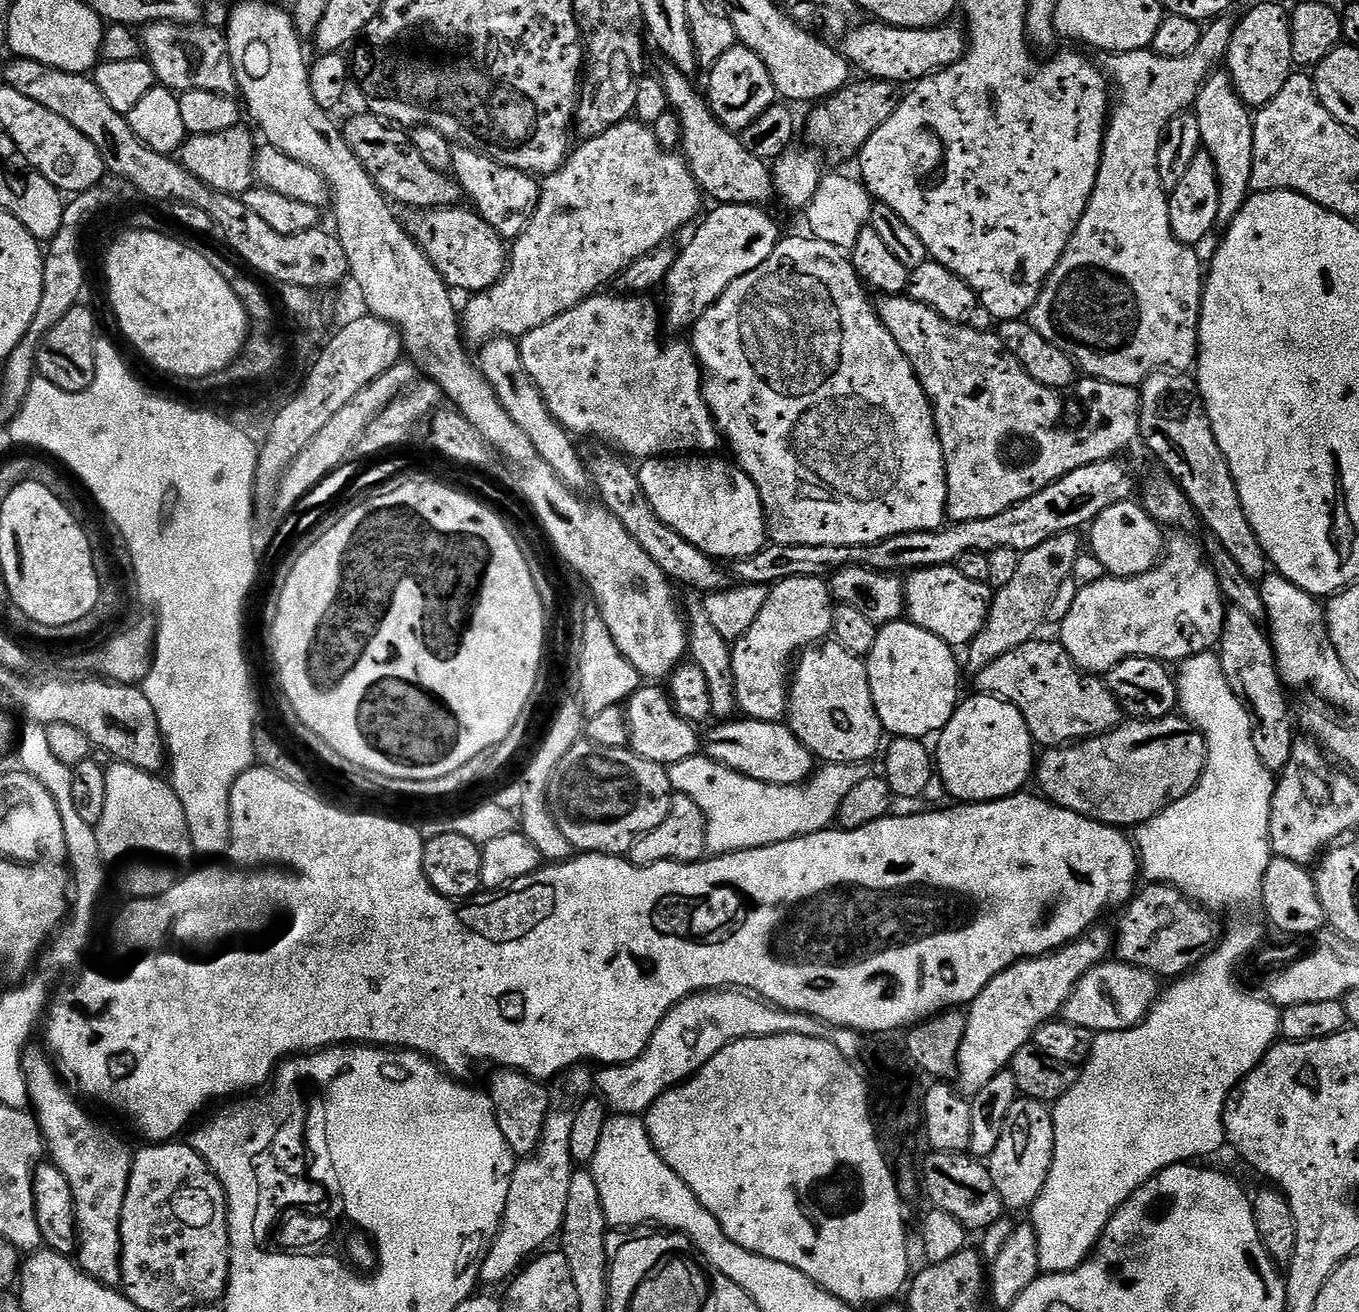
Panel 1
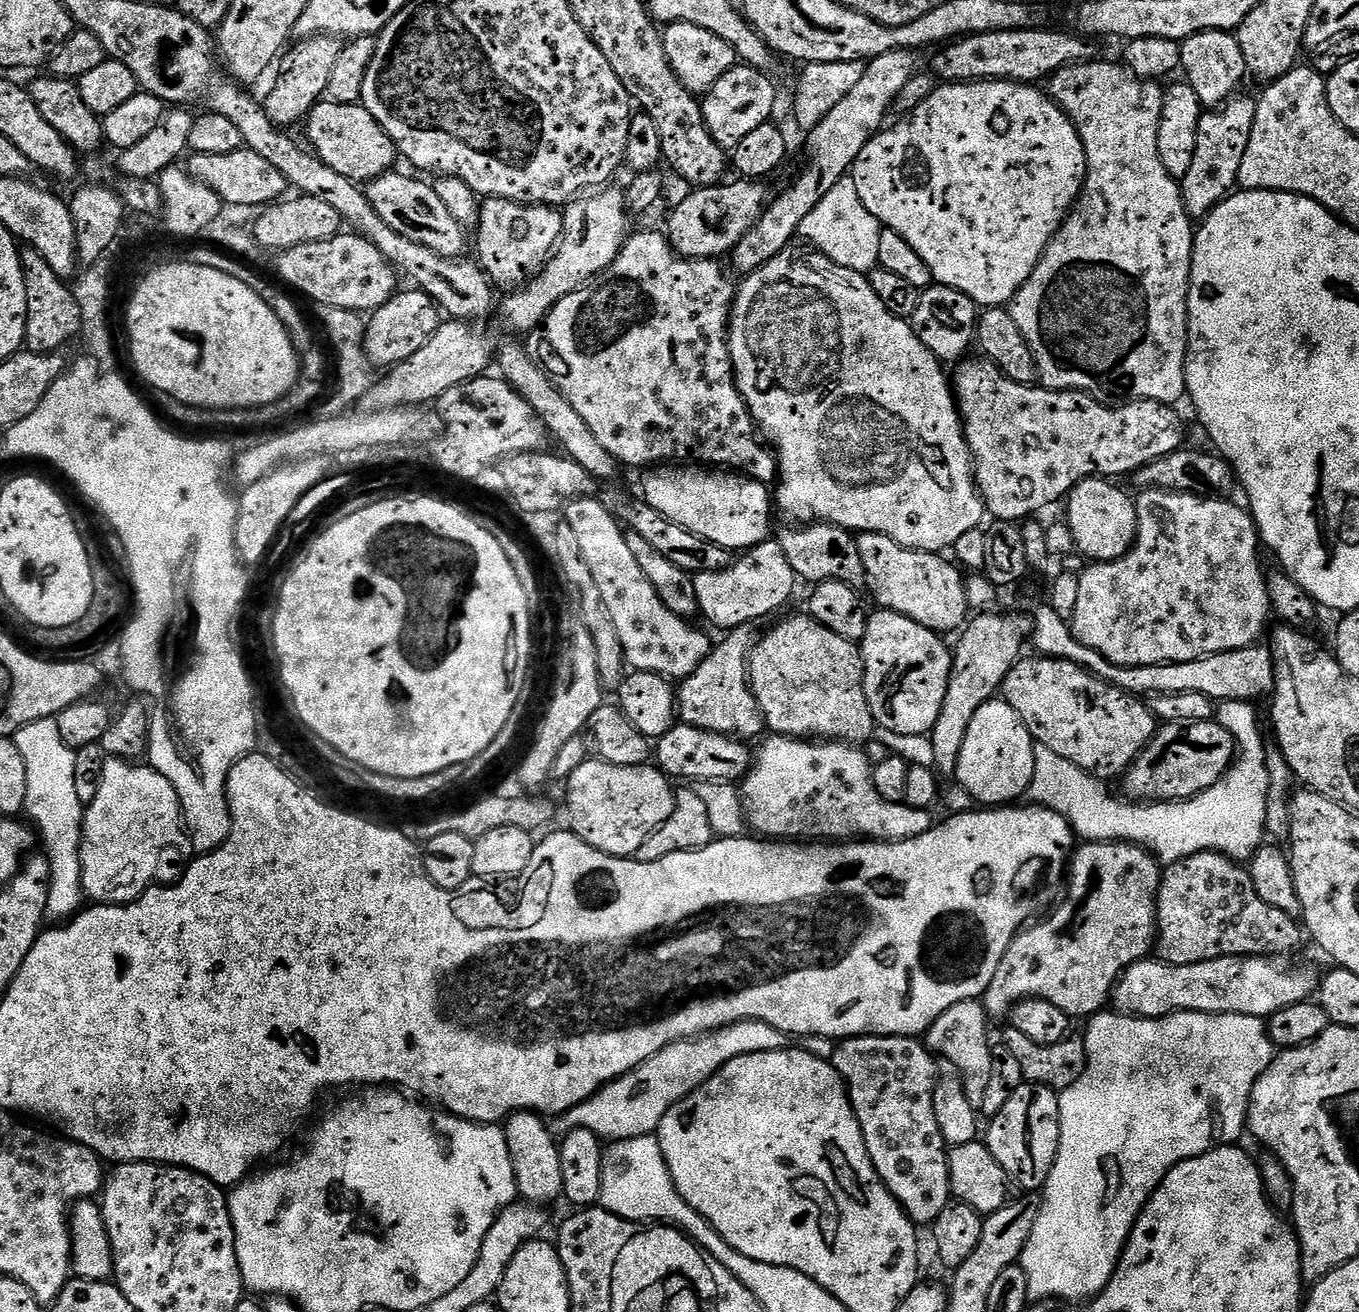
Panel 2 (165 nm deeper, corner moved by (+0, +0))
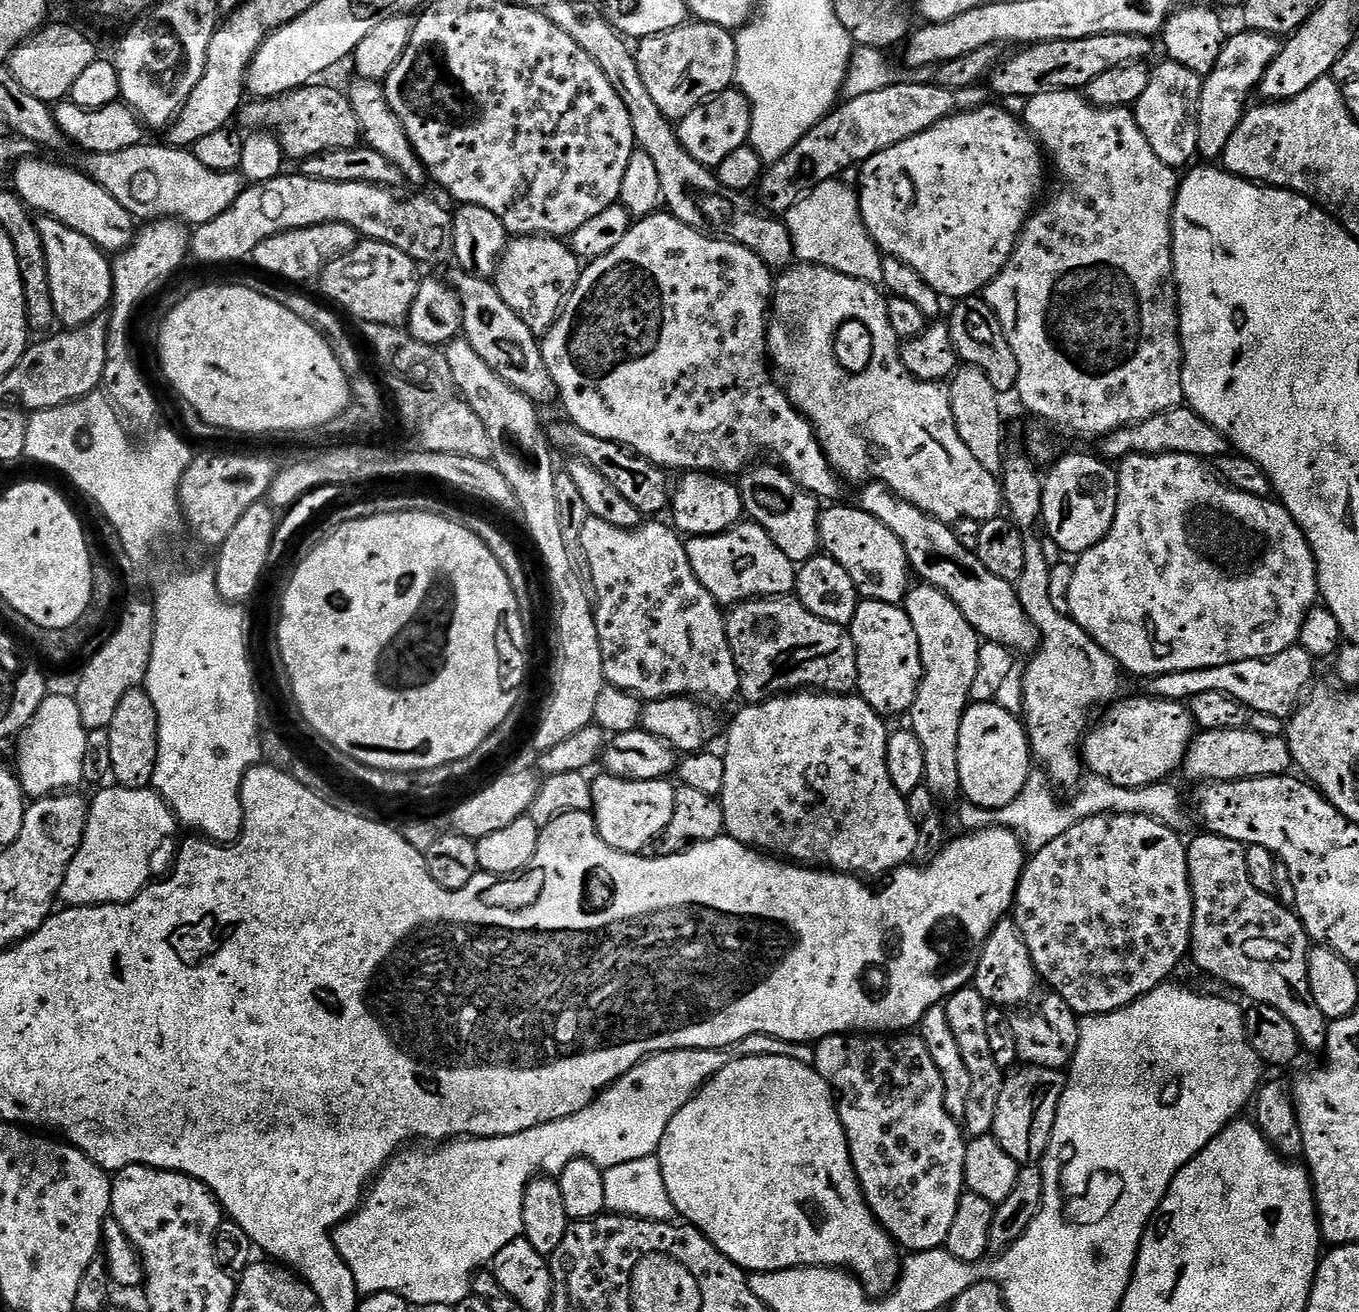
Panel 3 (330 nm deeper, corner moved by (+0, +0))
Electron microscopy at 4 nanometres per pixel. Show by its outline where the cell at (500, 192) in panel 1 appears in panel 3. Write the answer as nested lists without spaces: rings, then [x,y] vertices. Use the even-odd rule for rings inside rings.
[[[517,236],[507,241],[494,277],[502,302],[522,318],[532,332],[543,334],[554,326],[560,317],[568,296],[578,286],[582,262],[573,255],[563,239],[551,236]]]

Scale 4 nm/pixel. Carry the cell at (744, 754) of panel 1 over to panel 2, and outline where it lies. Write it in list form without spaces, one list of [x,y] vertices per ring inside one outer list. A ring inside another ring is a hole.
[[[678,722],[661,740],[655,741],[654,760],[661,772],[669,778],[681,776],[681,781],[715,780],[740,782],[748,775],[754,752],[745,741],[735,740],[710,730],[698,730],[698,726]]]

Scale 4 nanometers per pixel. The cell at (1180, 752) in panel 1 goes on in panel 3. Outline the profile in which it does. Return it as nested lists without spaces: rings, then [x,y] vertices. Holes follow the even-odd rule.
[[[1247,727],[1242,730],[1201,731],[1193,736],[1182,765],[1182,772],[1183,775],[1196,780],[1195,782],[1231,784],[1234,780],[1287,776],[1293,768],[1290,746],[1283,735],[1258,732]]]

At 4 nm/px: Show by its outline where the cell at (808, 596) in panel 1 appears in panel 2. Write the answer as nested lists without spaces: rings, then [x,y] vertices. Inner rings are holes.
[[[750,624],[731,629],[725,635],[728,637],[713,647],[702,666],[679,681],[678,716],[683,723],[745,742],[752,742],[755,736],[765,735],[764,715],[758,702],[752,699],[752,685],[748,683],[748,658],[756,647],[756,630]]]

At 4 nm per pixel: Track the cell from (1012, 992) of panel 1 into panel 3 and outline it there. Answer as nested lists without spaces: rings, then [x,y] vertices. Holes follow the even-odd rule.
[[[1105,814],[1088,818],[1070,826],[1066,834],[1054,838],[1050,846],[1042,846],[1025,863],[1024,873],[1016,887],[1014,901],[1014,919],[1022,938],[1026,942],[1026,950],[1030,950],[1030,958],[1036,967],[1037,977],[1049,984],[1055,995],[1063,998],[1074,1010],[1076,1015],[1101,1016],[1107,1012],[1113,1012],[1119,1008],[1125,1008],[1134,1003],[1138,998],[1154,991],[1159,984],[1165,983],[1168,976],[1179,966],[1190,952],[1192,942],[1192,919],[1194,918],[1194,902],[1192,901],[1192,887],[1188,877],[1188,844],[1180,841],[1175,827],[1161,824],[1150,816],[1130,816],[1128,814]]]

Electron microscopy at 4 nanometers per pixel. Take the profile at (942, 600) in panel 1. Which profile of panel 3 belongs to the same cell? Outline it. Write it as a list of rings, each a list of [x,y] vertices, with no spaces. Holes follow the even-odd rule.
[[[828,506],[820,513],[818,522],[818,534],[820,535],[820,547],[827,555],[832,556],[854,578],[854,586],[861,597],[874,602],[886,602],[887,604],[903,605],[908,597],[909,588],[914,584],[914,573],[908,564],[906,550],[902,542],[898,542],[898,537],[894,535],[894,530],[882,526],[878,518],[866,514],[858,506],[852,508],[836,508],[840,506]]]

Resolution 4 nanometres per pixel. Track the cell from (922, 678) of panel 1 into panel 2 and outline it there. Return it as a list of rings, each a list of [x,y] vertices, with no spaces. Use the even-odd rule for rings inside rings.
[[[876,610],[869,615],[866,634],[859,641],[860,653],[864,655],[864,689],[870,702],[872,716],[877,725],[886,730],[894,730],[894,734],[931,733],[932,727],[942,713],[942,702],[946,698],[947,684],[950,682],[952,655],[949,645],[944,645],[945,637],[932,632],[926,626],[918,626],[910,618],[897,612]]]

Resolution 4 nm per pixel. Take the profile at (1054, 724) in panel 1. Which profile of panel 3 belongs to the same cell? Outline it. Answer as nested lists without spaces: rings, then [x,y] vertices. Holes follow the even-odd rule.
[[[1143,695],[1137,700],[1115,701],[1103,713],[1100,725],[1097,728],[1095,725],[1082,740],[1082,759],[1087,771],[1106,782],[1114,782],[1116,788],[1145,788],[1167,781],[1171,772],[1179,773],[1192,737],[1198,732],[1187,703]]]

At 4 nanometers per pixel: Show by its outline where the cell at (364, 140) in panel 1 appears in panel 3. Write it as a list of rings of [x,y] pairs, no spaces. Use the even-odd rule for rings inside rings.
[[[312,82],[283,96],[256,98],[245,103],[238,113],[239,127],[271,134],[285,157],[293,162],[323,152],[337,152],[339,148],[357,147],[361,143],[360,127],[345,93],[320,83],[324,82]]]

